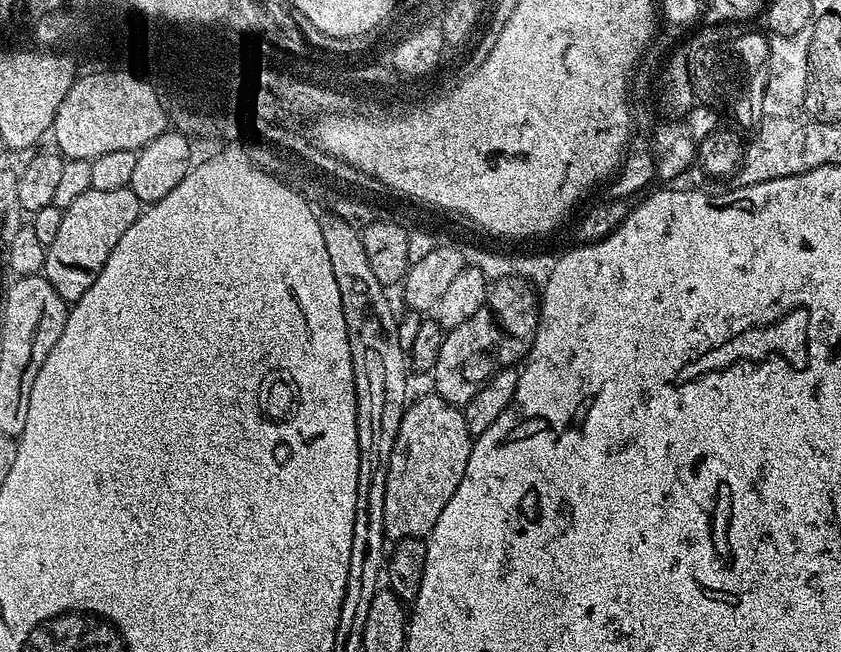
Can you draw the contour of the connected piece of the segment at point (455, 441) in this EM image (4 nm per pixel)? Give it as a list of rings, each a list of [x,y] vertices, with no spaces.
[[[435,394],[415,400],[416,397],[404,409],[386,476],[385,534],[392,542],[415,536],[424,538],[431,532],[446,502],[454,498],[462,474],[466,474],[474,439],[457,405]]]

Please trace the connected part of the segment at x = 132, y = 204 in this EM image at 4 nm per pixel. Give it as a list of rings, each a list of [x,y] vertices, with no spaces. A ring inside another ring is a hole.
[[[129,187],[122,190],[94,190],[91,188],[86,194],[74,198],[74,202],[70,202],[70,206],[64,209],[58,235],[54,237],[54,242],[46,246],[47,252],[42,275],[52,283],[54,290],[58,290],[58,294],[65,302],[74,302],[82,298],[82,294],[86,294],[86,290],[94,286],[94,278],[102,274],[102,266],[106,266],[106,258],[110,258],[114,246],[118,246],[118,238],[122,238],[122,234],[126,234],[126,230],[134,226],[141,211],[142,205],[138,194],[134,194]]]

